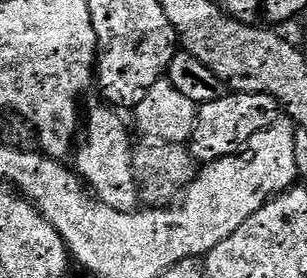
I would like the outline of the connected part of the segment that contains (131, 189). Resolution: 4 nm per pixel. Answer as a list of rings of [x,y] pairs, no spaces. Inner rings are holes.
[[[98,102],[87,116],[85,113],[84,135],[76,148],[76,156],[78,152],[78,169],[76,170],[88,185],[89,191],[102,203],[112,206],[114,210],[132,212],[139,207],[140,193],[138,180],[134,176],[132,147],[130,148],[131,129],[128,124],[126,129],[125,122],[117,115],[121,116],[105,102]]]

